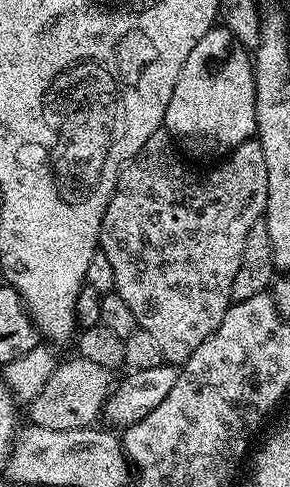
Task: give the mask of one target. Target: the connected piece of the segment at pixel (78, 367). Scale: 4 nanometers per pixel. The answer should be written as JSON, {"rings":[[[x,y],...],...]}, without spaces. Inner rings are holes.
{"rings":[[[78,355],[60,360],[55,374],[41,387],[37,399],[29,402],[31,409],[30,424],[37,427],[49,427],[49,431],[73,431],[89,429],[106,410],[107,399],[113,392],[112,370],[97,367],[97,363],[89,363],[89,359]]]}

